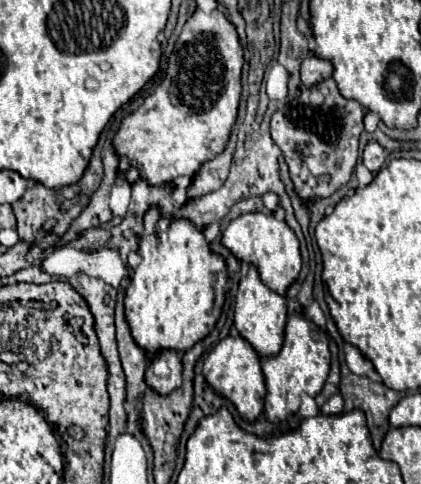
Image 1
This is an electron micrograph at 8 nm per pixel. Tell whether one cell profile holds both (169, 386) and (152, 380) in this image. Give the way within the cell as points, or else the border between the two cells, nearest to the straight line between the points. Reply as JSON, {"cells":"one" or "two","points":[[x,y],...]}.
{"cells":"one","points":[[161,381]]}

